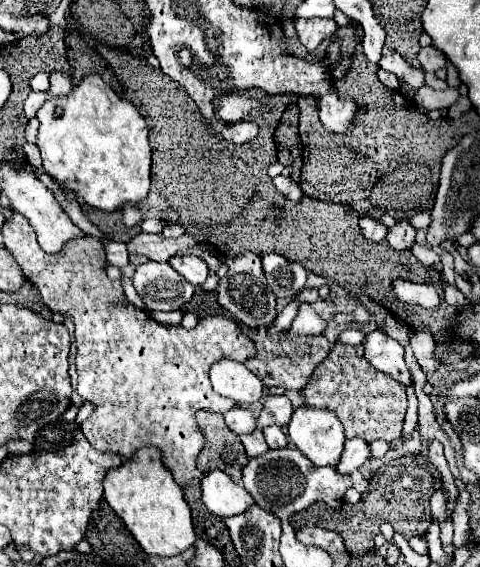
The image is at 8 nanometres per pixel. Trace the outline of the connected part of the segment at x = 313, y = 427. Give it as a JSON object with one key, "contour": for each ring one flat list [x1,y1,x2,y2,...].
{"contour":[[301,405,289,423,289,439,315,465,335,465,343,453,345,433,329,409]]}

